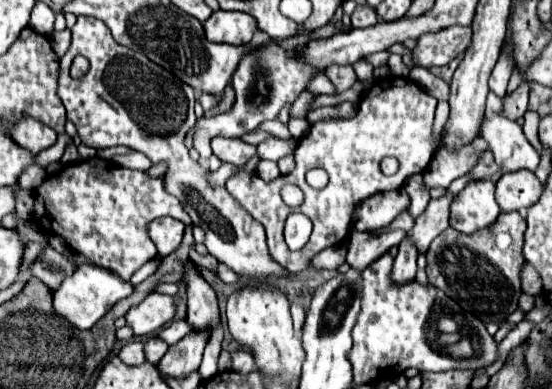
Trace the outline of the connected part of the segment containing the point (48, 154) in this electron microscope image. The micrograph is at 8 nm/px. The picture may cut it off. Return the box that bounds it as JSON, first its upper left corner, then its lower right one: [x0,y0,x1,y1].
[37,135,71,169]

